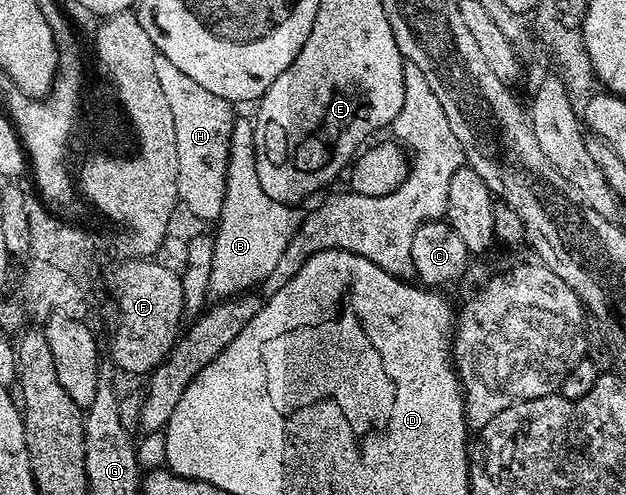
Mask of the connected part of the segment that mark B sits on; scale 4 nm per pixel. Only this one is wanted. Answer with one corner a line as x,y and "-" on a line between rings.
236,116
229,143
225,203
217,222
219,230
213,233
215,251
210,292
219,296
216,298
242,294
250,290
247,289
250,285
258,286
271,274
299,229
301,213
295,209
298,208
286,201
269,199
269,195
265,195
265,187
261,187
257,173
254,120
250,116

